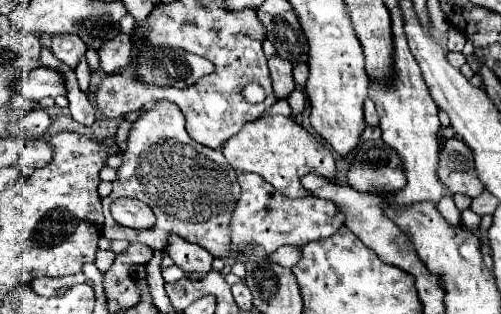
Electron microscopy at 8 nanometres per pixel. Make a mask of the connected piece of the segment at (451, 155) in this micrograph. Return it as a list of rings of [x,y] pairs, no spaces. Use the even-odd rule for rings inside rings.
[[[451,137],[441,139],[439,153],[439,179],[451,193],[465,193],[469,197],[477,197],[483,193],[483,183],[473,175],[473,155],[467,151],[465,143]]]

